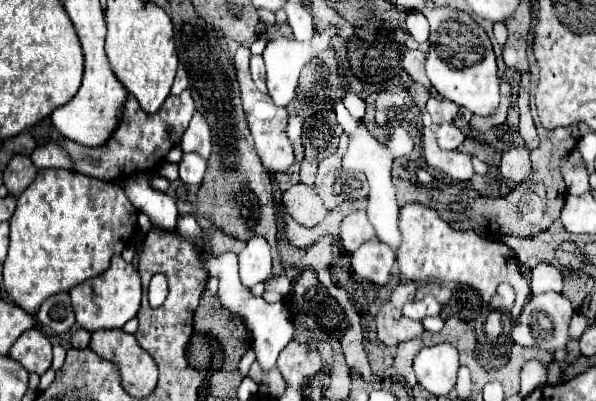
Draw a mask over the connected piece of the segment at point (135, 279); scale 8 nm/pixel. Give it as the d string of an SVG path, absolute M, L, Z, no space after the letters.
M113 257L105 273L79 283L69 291L69 295L79 327L91 333L97 329L117 329L137 315L137 309L141 305L141 279L133 265L125 263L121 257Z

